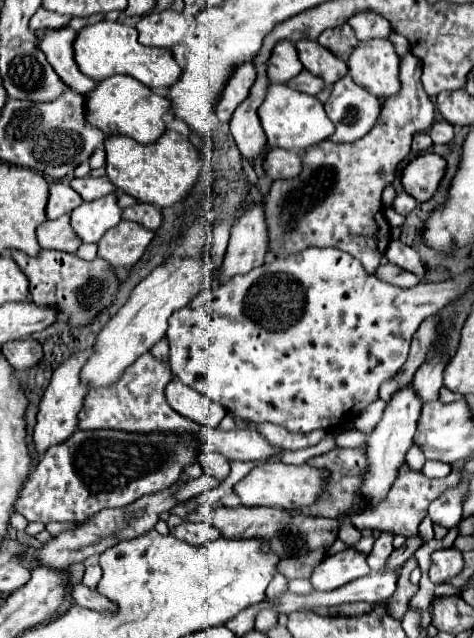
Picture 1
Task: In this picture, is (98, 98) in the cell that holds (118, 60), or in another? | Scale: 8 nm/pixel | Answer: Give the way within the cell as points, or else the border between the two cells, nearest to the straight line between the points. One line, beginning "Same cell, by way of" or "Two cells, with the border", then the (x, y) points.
Two cells, with the border (98, 84), (109, 77), (123, 74), (131, 75), (131, 77), (135, 77), (135, 79), (149, 87)

